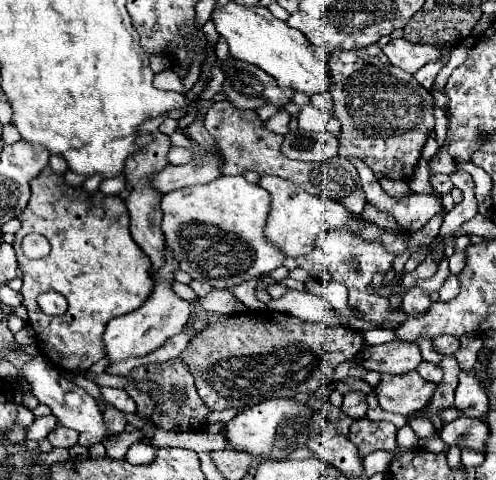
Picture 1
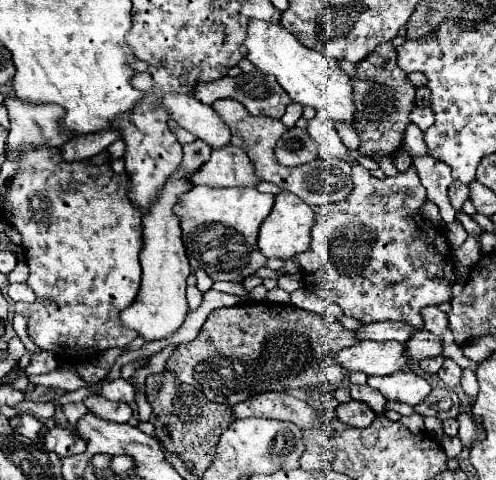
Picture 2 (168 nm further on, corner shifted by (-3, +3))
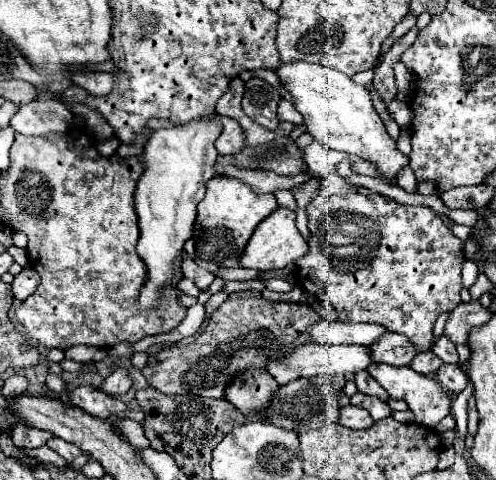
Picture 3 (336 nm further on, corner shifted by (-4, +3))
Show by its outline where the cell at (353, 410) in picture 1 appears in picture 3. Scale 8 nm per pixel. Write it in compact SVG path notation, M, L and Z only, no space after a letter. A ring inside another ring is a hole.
M347 405L347 407L341 407L339 423L349 429L367 429L369 425L373 425L373 417L369 417L369 413L361 407Z

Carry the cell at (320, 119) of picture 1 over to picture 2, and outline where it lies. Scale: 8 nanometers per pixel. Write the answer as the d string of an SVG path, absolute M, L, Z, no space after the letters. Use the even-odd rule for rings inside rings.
M312 119L308 121L308 135L318 143L320 159L342 159L352 167L352 193L338 203L328 203L316 207L314 227L310 231L312 245L308 253L296 255L304 275L304 287L318 297L340 305L346 317L354 317L360 323L376 321L404 321L414 329L422 329L424 321L420 311L428 305L440 305L452 301L452 283L454 283L454 255L448 245L444 229L436 227L422 213L426 203L426 191L420 185L416 169L412 167L406 173L398 173L386 179L374 179L368 169L364 169L342 145L338 131L332 123Z

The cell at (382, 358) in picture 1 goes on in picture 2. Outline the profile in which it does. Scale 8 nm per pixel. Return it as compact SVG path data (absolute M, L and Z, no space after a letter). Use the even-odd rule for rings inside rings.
M358 341L336 353L336 363L346 371L362 371L366 375L388 375L394 371L410 371L404 345L398 341Z

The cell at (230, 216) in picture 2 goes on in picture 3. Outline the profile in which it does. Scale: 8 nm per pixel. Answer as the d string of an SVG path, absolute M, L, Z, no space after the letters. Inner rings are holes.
M213 177L203 201L197 205L197 221L191 239L185 241L185 253L199 267L215 273L227 267L241 267L241 255L255 227L277 209L273 195L257 195L245 183L229 177Z

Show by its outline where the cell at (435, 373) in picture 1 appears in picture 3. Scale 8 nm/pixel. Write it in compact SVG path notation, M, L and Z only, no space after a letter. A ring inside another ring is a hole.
M421 351L415 359L413 359L413 369L417 371L417 373L421 373L421 375L433 375L439 367L443 365L443 361L437 357L437 355L433 355L431 351Z

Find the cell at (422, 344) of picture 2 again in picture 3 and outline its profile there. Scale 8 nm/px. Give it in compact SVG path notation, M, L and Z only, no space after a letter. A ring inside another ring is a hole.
M387 333L381 341L373 343L373 357L377 357L377 363L389 363L393 367L411 365L417 353L415 345L401 333Z

